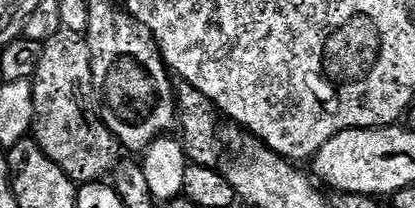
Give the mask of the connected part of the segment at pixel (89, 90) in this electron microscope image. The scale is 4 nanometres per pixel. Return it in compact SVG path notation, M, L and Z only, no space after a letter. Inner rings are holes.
M61 29L47 39L41 47L39 68L35 68L35 76L31 81L35 100L31 131L33 141L39 144L47 157L59 164L59 168L63 168L73 182L84 184L102 181L118 161L119 143L101 123L100 113L91 109L94 101L93 73L85 35Z

